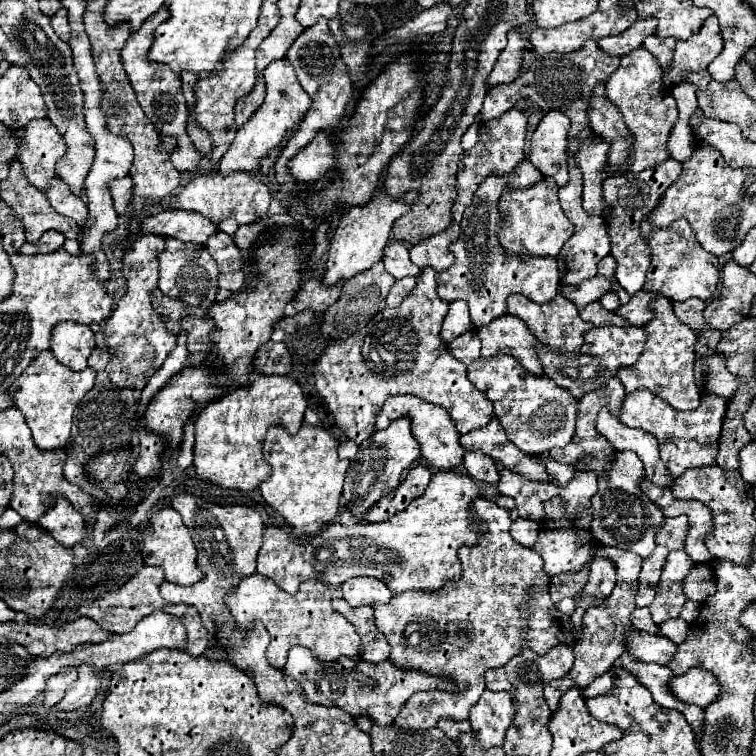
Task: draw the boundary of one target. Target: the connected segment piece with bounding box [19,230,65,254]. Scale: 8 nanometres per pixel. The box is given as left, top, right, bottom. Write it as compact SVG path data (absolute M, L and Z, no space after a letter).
M49 230L49 232L45 232L45 234L41 236L39 242L35 242L35 244L27 244L27 242L25 242L19 252L21 252L21 254L47 254L47 252L59 250L59 248L63 246L63 242L65 242L63 234L59 234L57 230Z

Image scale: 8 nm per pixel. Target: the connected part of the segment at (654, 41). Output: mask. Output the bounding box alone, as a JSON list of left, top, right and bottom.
[645,34,675,70]

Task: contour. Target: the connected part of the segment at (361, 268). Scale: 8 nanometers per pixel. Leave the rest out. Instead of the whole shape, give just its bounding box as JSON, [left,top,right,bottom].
[323,190,415,288]

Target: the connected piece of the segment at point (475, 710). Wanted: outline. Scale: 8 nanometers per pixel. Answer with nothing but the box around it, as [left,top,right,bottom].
[469,690,515,748]

